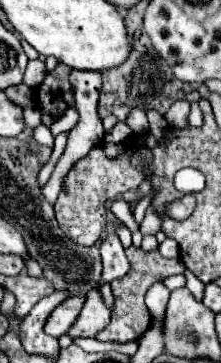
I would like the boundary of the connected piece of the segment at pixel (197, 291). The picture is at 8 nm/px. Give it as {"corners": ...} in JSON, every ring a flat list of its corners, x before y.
{"corners":[[185,270,185,278,187,278,187,288,189,288,189,292,199,300,199,302,203,302,203,290,205,290,205,284,203,282,199,282,197,278,193,278,193,274,189,272,189,270]]}

